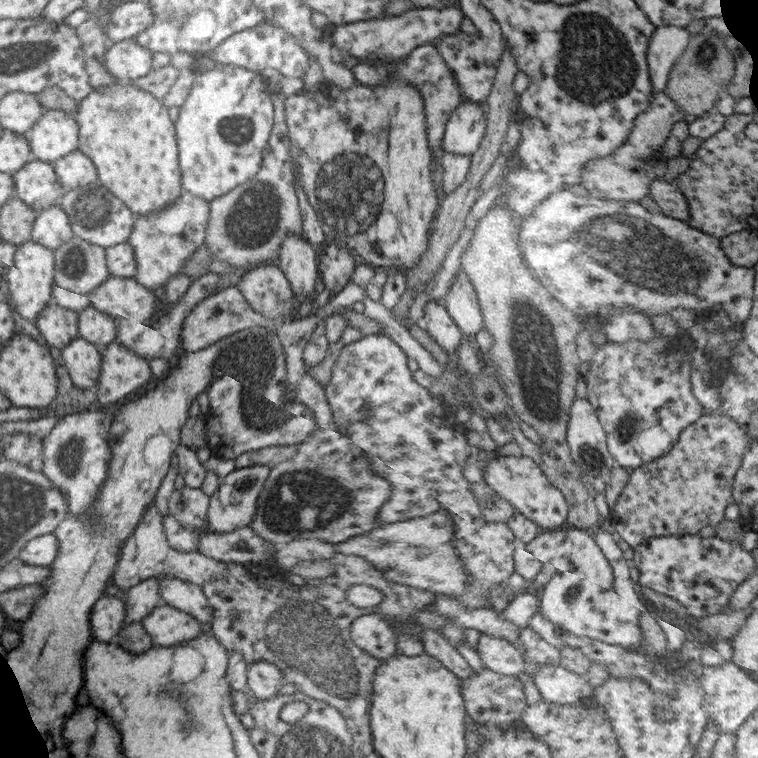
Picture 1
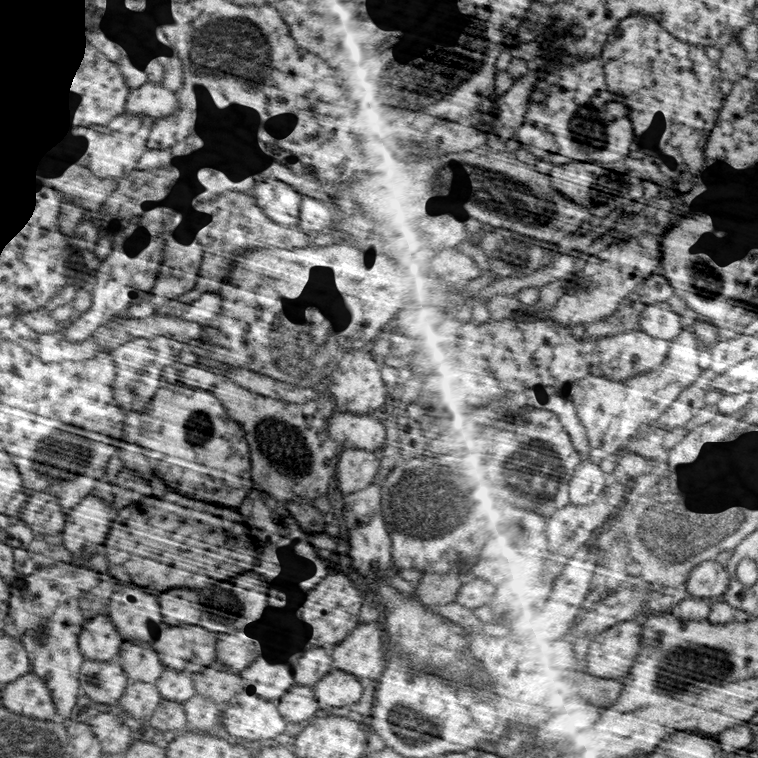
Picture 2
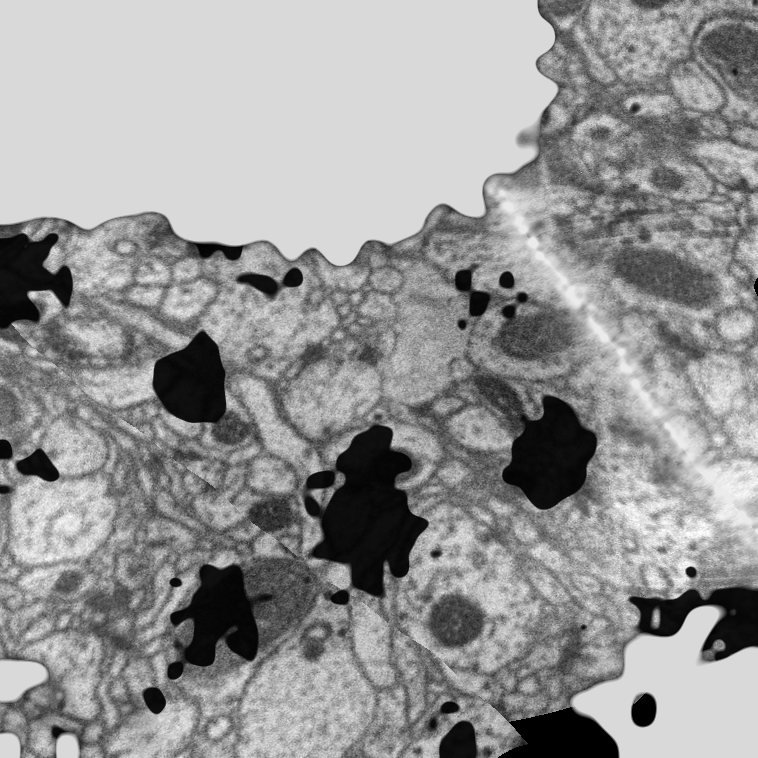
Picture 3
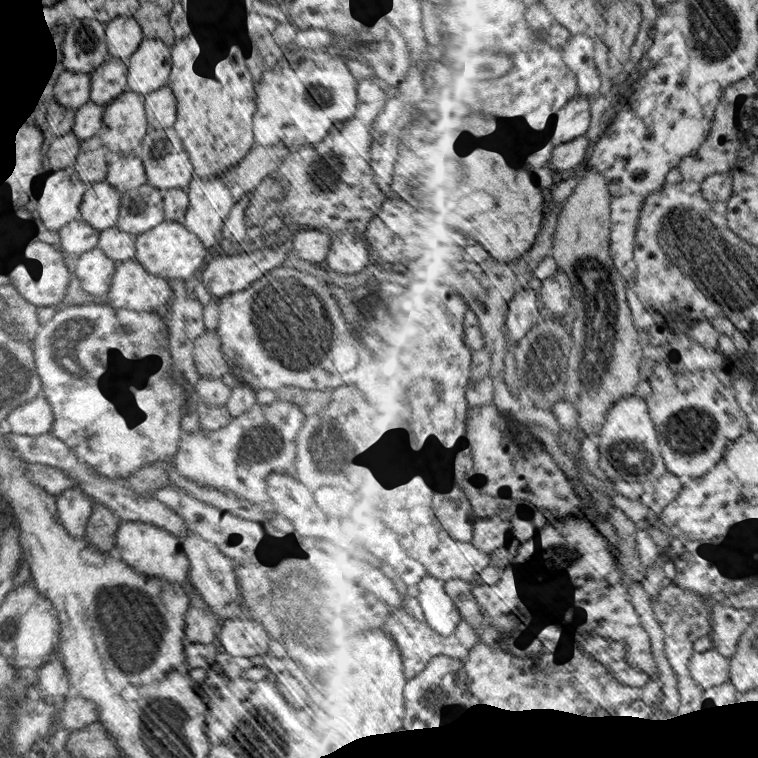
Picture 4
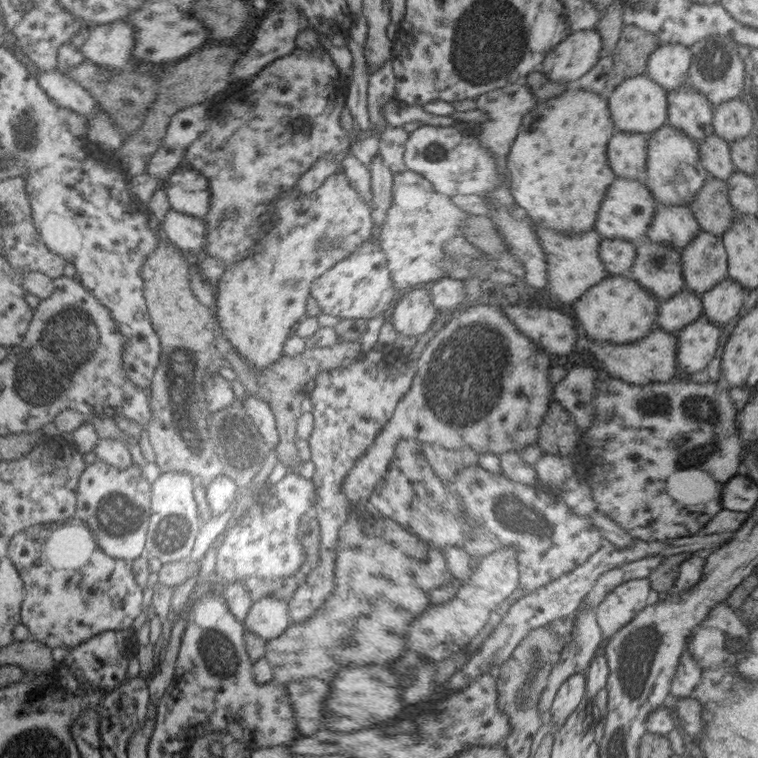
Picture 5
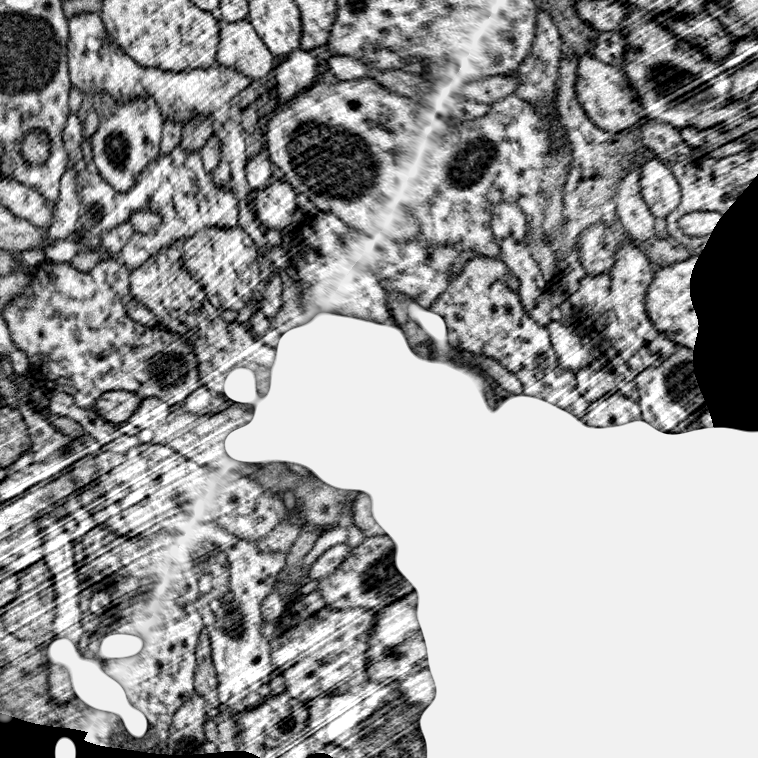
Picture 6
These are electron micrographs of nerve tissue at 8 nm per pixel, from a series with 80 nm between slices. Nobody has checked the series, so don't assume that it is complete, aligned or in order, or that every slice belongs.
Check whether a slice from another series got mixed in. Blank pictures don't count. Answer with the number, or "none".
3

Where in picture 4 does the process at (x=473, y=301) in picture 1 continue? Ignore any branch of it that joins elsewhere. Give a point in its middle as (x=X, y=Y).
(x=556, y=293)

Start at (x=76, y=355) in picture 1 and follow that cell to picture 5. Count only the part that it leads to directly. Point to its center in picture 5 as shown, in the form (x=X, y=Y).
(x=696, y=344)

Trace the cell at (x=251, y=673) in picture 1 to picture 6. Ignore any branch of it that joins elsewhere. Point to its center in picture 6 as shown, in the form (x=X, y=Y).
(x=657, y=184)

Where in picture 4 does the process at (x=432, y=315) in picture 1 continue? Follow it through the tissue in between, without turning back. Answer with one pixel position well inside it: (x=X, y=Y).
(x=523, y=311)

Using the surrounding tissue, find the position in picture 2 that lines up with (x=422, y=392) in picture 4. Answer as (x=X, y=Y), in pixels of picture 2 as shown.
(x=519, y=370)

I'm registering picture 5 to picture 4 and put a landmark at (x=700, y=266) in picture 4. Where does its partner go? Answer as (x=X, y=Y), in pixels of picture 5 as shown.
(x=66, y=363)

